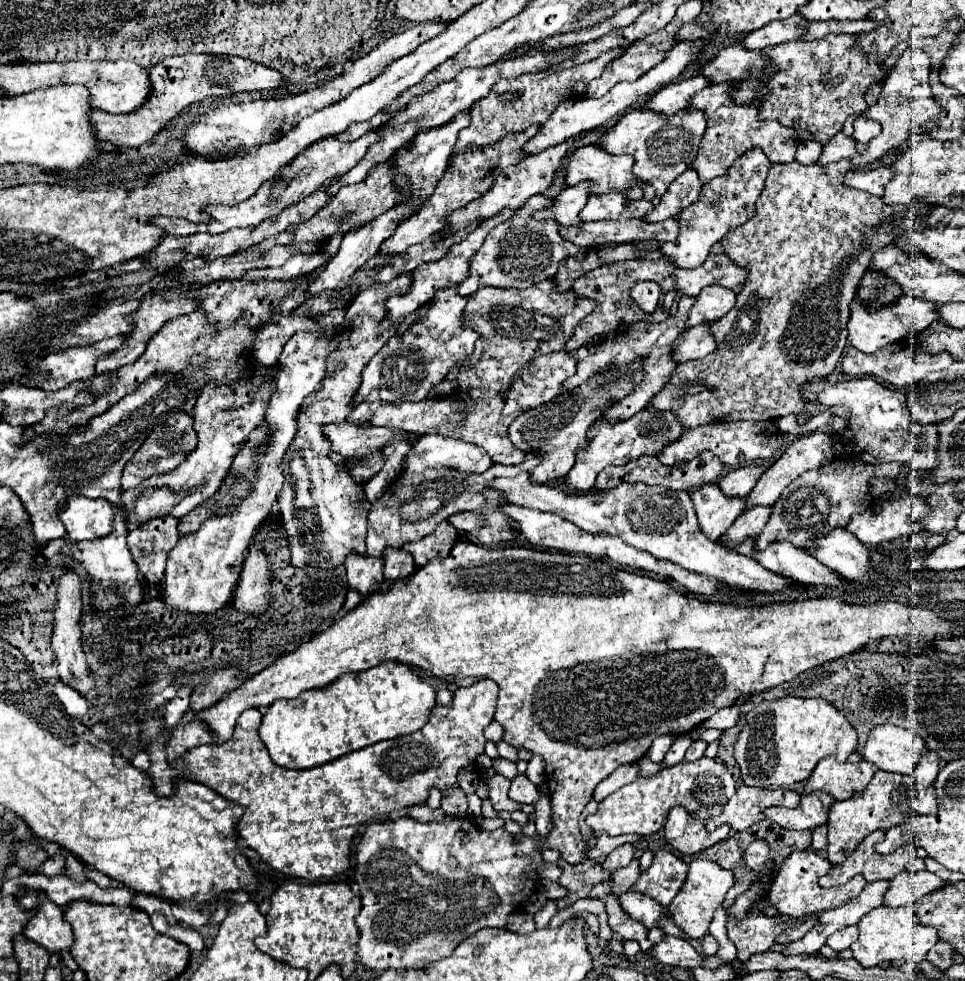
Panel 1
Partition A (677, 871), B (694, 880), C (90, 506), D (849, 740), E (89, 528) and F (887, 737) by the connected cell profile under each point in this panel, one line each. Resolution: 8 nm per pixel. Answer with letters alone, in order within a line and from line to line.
A
B
C E
D
F

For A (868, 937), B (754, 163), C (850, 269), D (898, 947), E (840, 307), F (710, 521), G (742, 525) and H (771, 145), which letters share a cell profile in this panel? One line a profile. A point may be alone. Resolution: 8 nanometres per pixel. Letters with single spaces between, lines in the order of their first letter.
A D
B
C E
F
G
H

